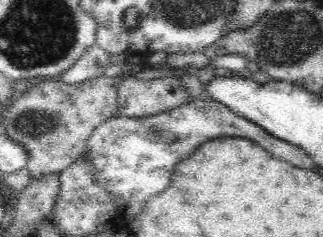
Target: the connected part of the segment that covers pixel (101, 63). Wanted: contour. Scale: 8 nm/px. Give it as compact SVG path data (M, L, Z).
M93 45L59 77L59 81L67 83L67 85L75 85L75 83L89 81L93 77L101 77L105 67L111 65L109 61L111 61L111 57L107 57L97 45Z

